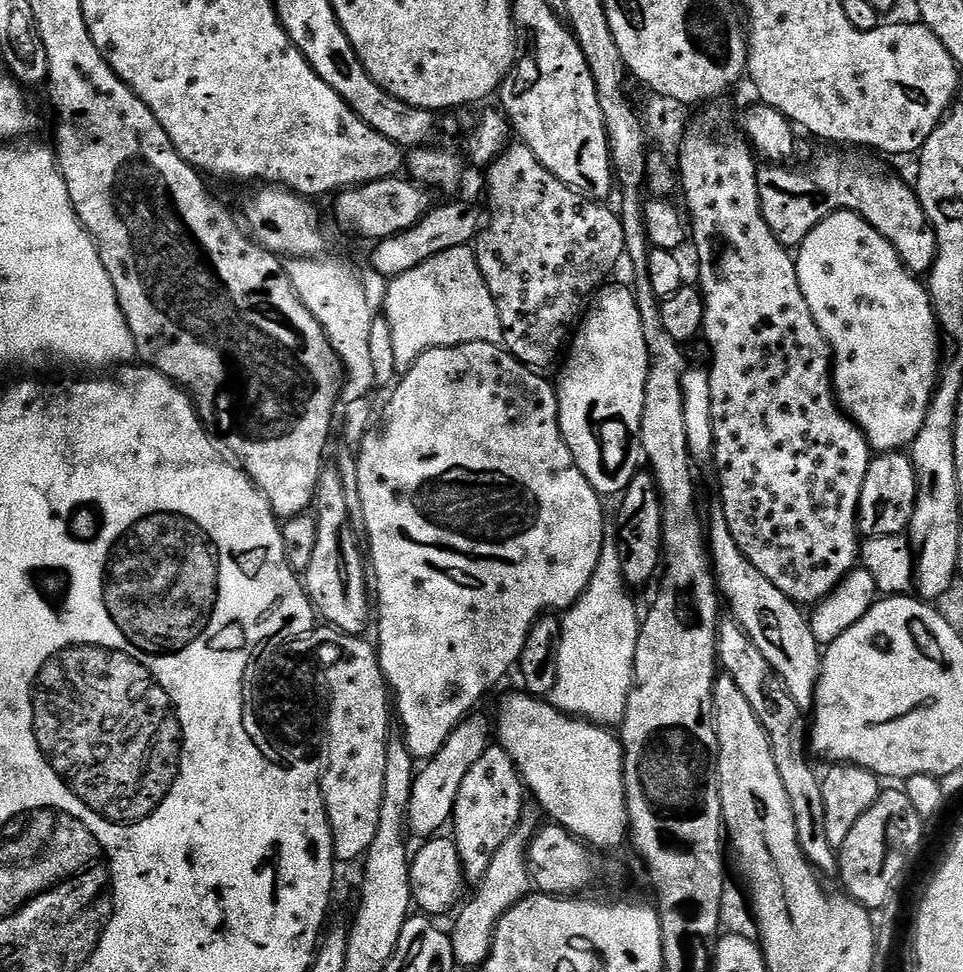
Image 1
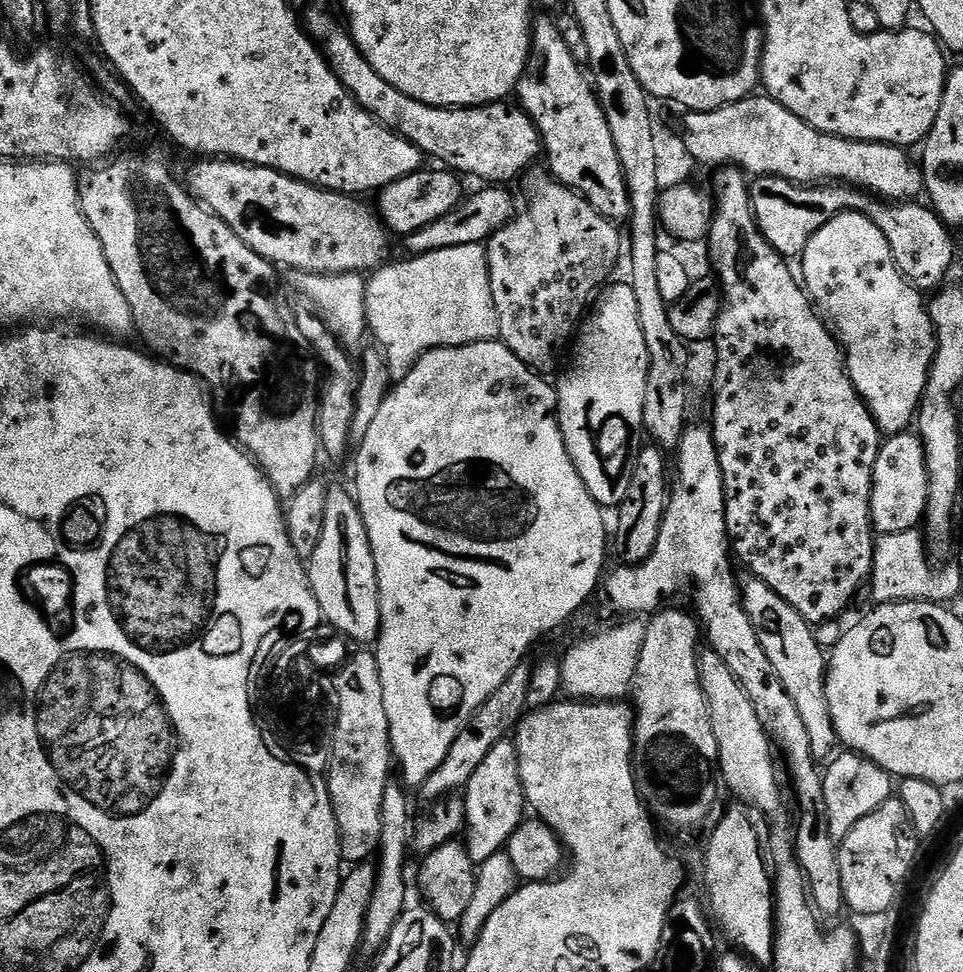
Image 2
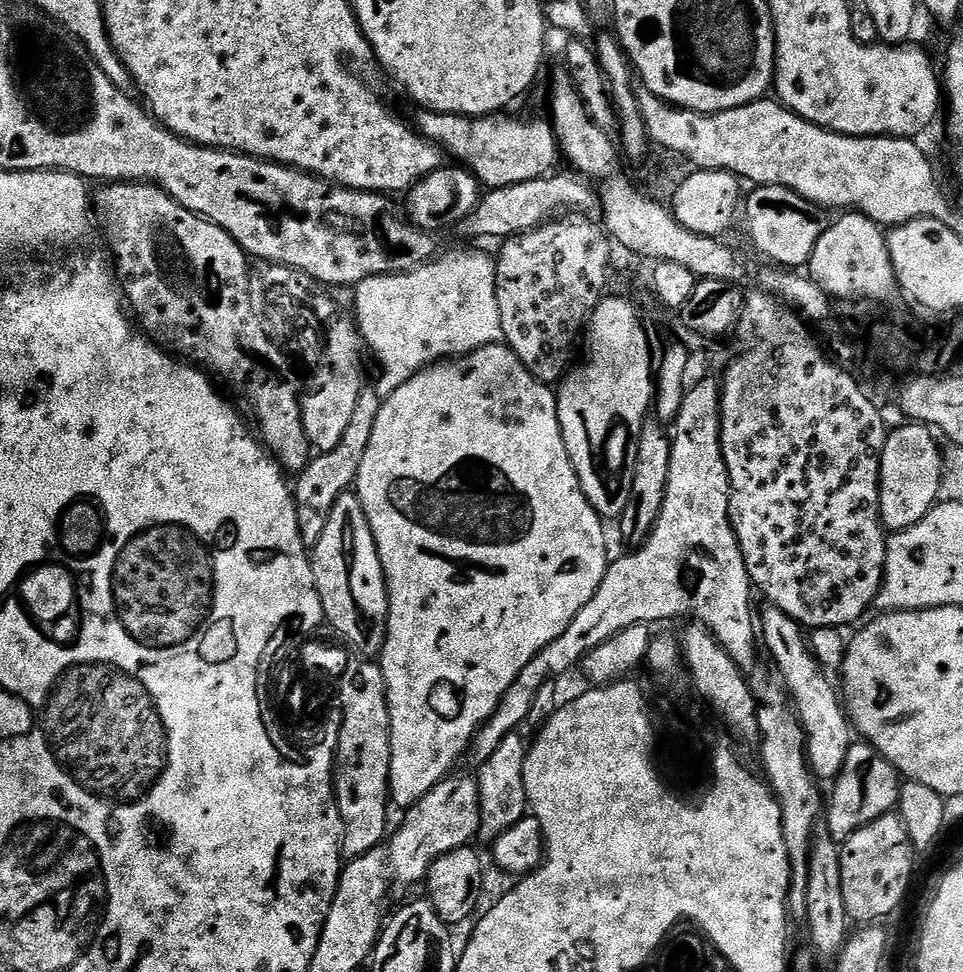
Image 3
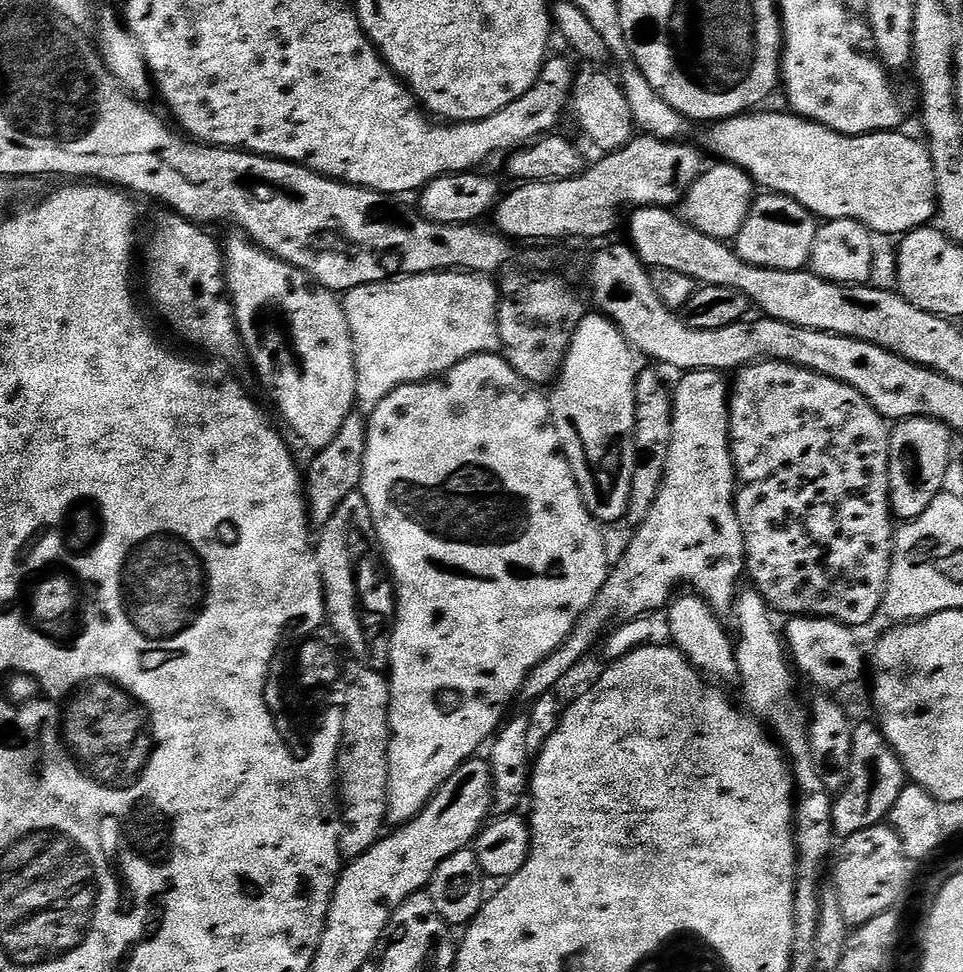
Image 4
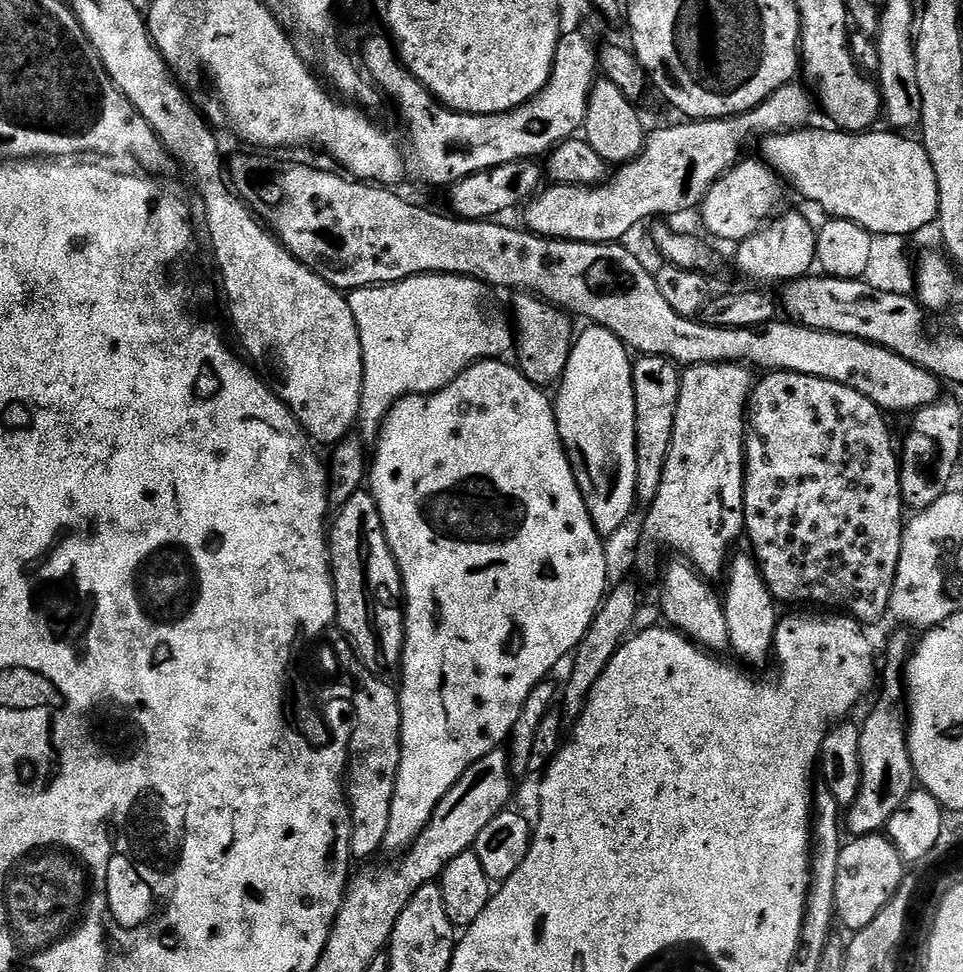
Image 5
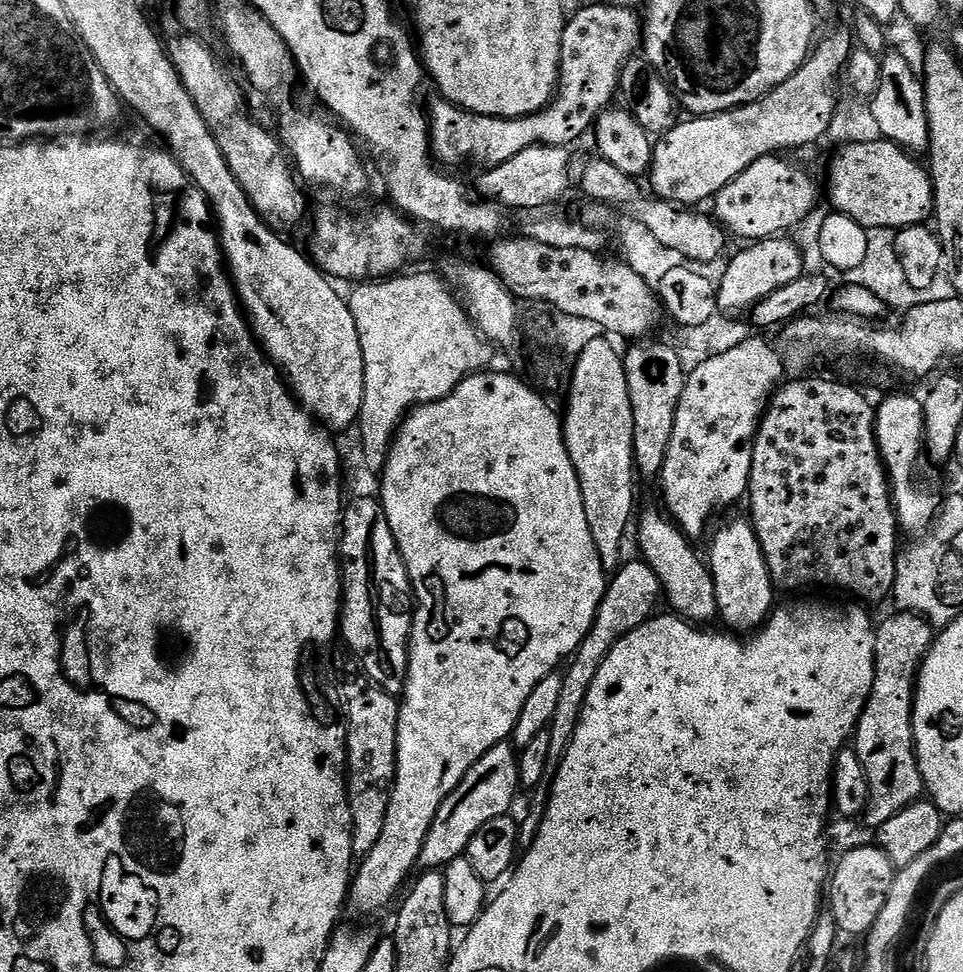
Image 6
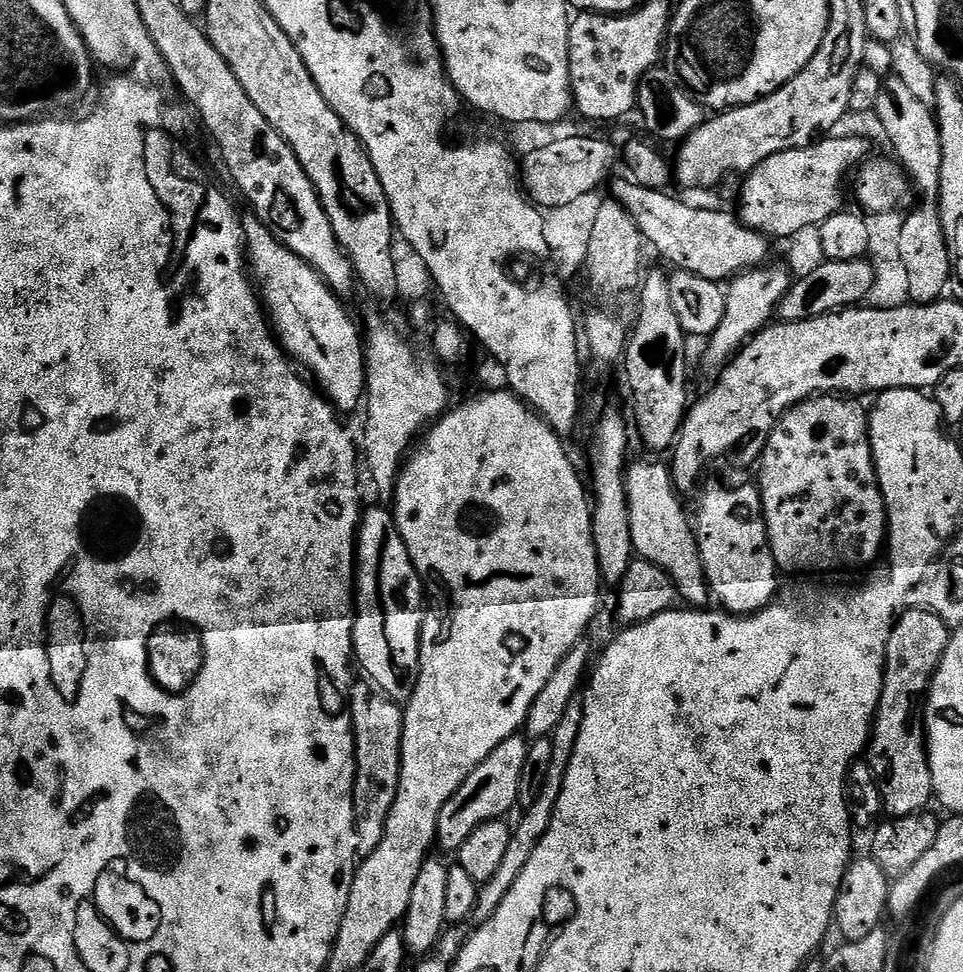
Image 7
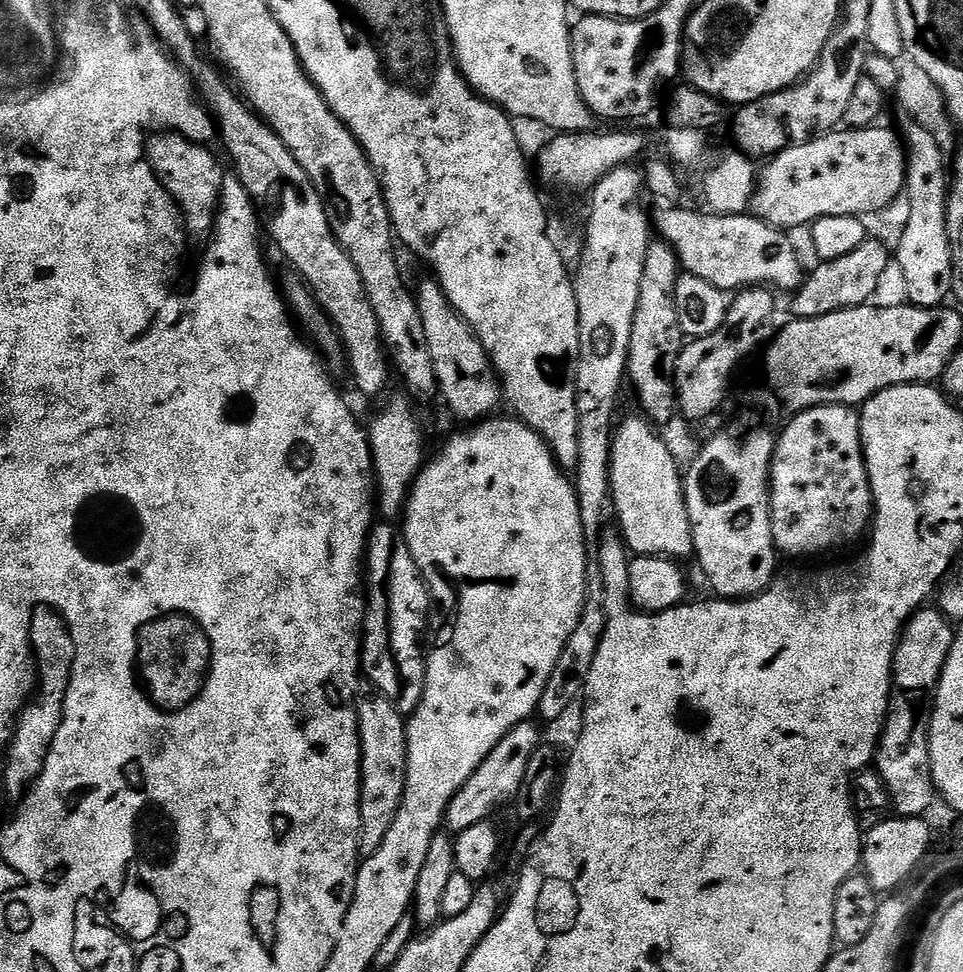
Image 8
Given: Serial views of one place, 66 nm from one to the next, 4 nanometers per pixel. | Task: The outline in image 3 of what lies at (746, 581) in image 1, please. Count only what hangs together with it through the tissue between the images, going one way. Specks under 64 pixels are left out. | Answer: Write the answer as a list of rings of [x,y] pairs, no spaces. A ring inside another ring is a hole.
[[[771,606],[765,609],[758,616],[758,632],[784,678],[783,685],[794,703],[800,723],[804,725],[804,732],[808,736],[808,764],[817,781],[835,782],[846,762],[846,754],[854,743],[852,721],[842,703],[841,693],[837,685],[835,688],[823,676],[825,673],[822,665],[813,654],[809,637],[801,624],[794,622],[794,618],[790,618],[782,610]]]

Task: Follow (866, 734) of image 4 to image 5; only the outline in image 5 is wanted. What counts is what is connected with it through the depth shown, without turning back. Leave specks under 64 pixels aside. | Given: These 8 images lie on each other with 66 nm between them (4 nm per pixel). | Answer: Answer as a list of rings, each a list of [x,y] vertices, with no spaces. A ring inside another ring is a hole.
[[[896,630],[888,640],[884,648],[884,673],[879,673],[878,688],[880,693],[876,696],[876,705],[868,712],[868,717],[860,724],[860,789],[858,798],[846,809],[846,828],[852,831],[853,837],[874,836],[881,830],[887,829],[890,822],[890,814],[906,802],[906,798],[917,787],[916,771],[912,765],[912,759],[908,753],[908,738],[906,735],[906,724],[902,719],[902,709],[906,704],[906,669],[908,657],[912,655],[914,647],[914,636],[908,630]]]

